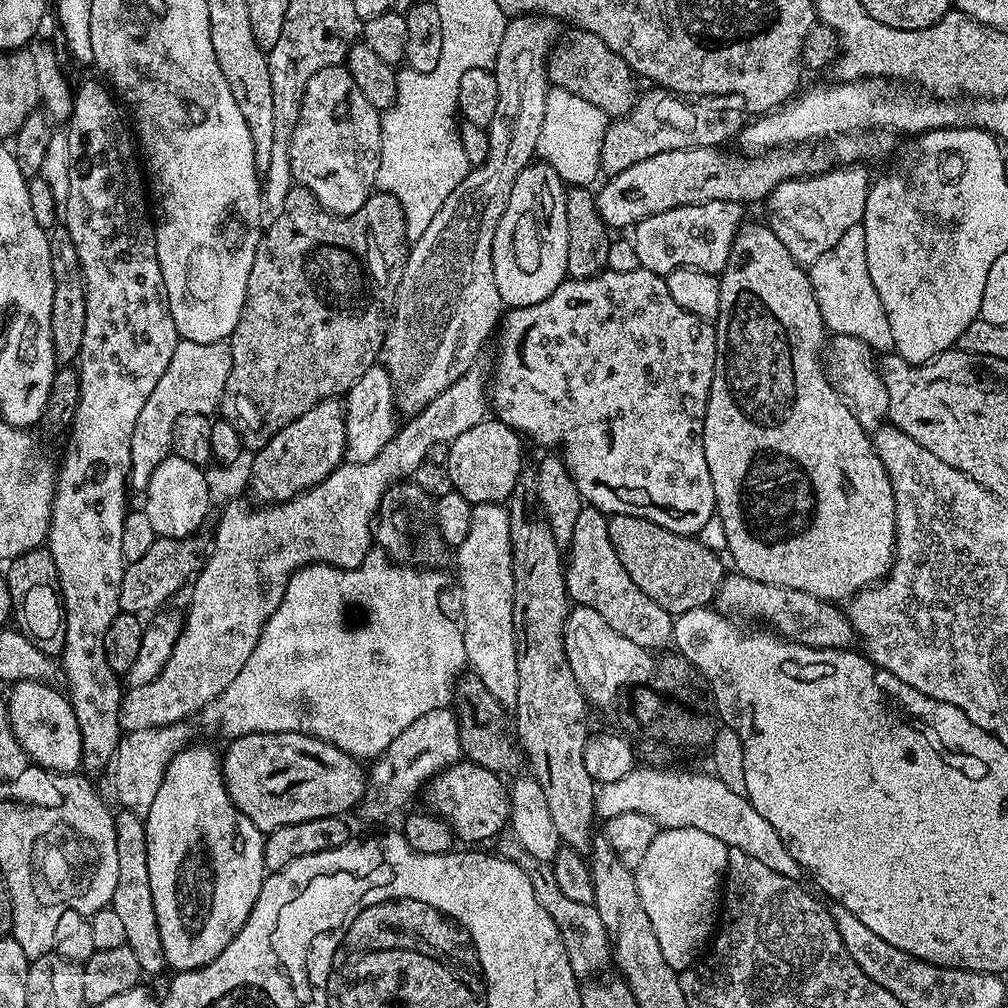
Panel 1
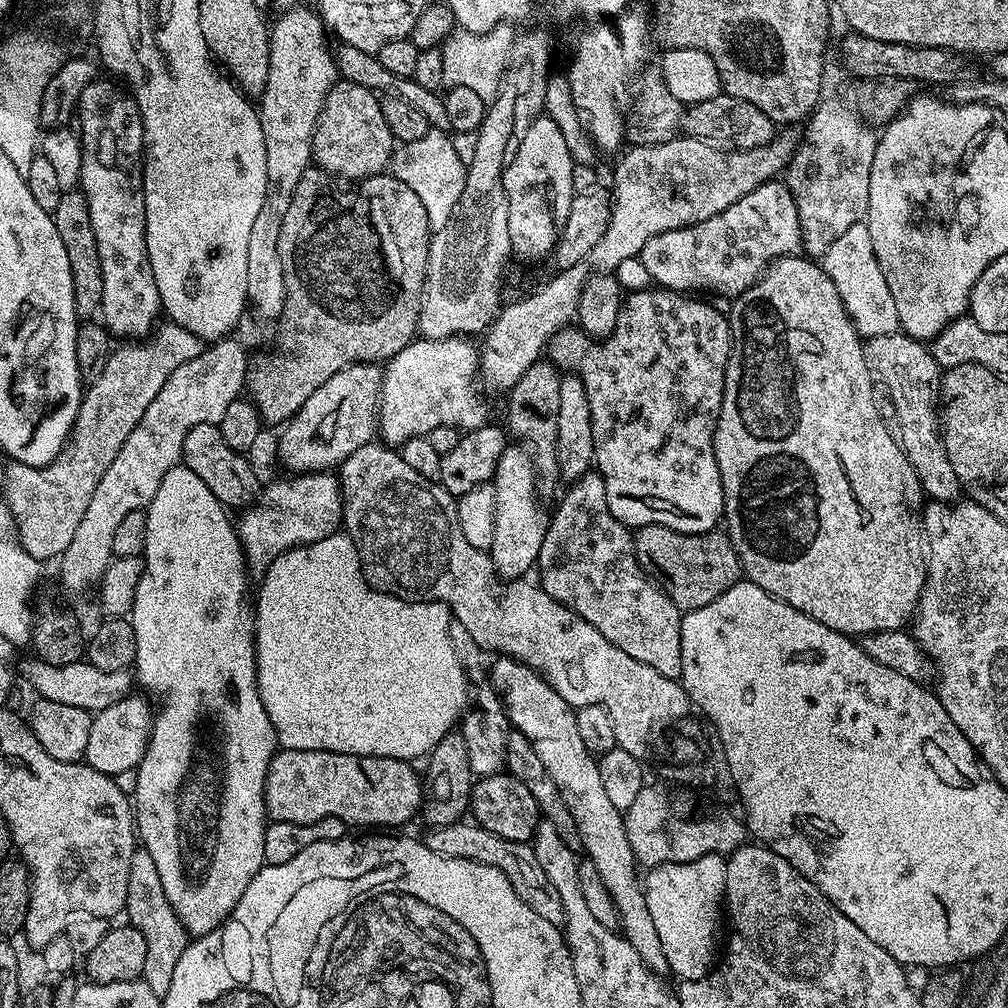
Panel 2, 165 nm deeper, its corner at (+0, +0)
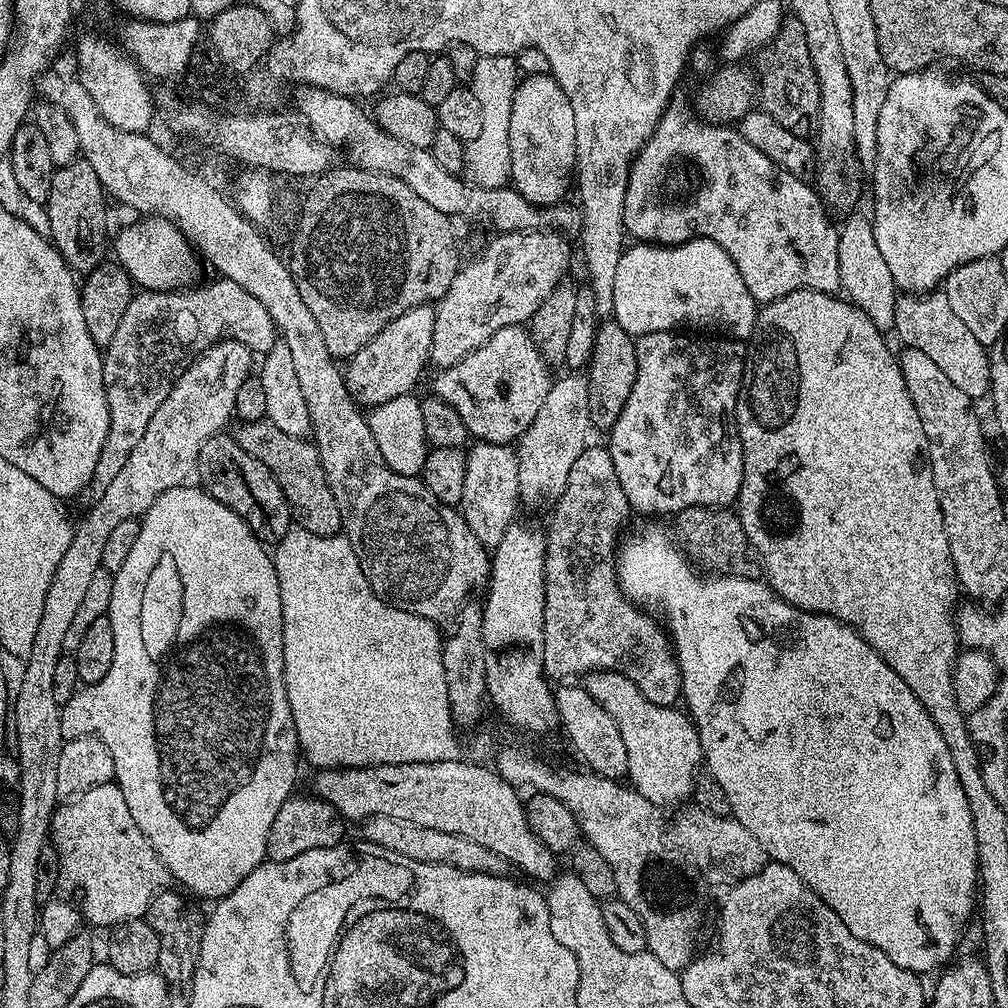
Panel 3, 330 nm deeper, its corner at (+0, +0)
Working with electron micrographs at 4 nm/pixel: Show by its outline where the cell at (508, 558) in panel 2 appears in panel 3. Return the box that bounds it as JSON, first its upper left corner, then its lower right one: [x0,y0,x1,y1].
[515,374,589,505]

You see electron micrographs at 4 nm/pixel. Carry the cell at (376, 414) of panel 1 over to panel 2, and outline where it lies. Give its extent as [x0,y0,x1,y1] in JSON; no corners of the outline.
[378,334,489,446]

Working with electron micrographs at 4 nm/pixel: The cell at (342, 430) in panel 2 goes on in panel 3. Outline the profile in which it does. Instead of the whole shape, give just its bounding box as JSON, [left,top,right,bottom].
[344,303,435,406]

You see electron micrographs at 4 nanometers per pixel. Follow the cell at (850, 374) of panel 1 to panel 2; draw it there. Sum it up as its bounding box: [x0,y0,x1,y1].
[864,331,962,502]

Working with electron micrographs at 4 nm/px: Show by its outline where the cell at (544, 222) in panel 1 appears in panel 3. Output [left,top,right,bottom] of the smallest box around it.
[509,74,576,206]

